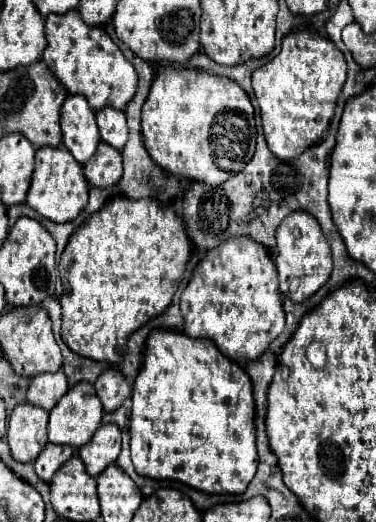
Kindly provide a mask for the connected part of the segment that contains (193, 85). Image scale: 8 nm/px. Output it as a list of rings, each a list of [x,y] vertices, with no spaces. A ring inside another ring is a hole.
[[[164,67],[142,107],[142,137],[150,157],[164,171],[222,185],[240,173],[254,155],[254,107],[236,81],[200,69]]]

